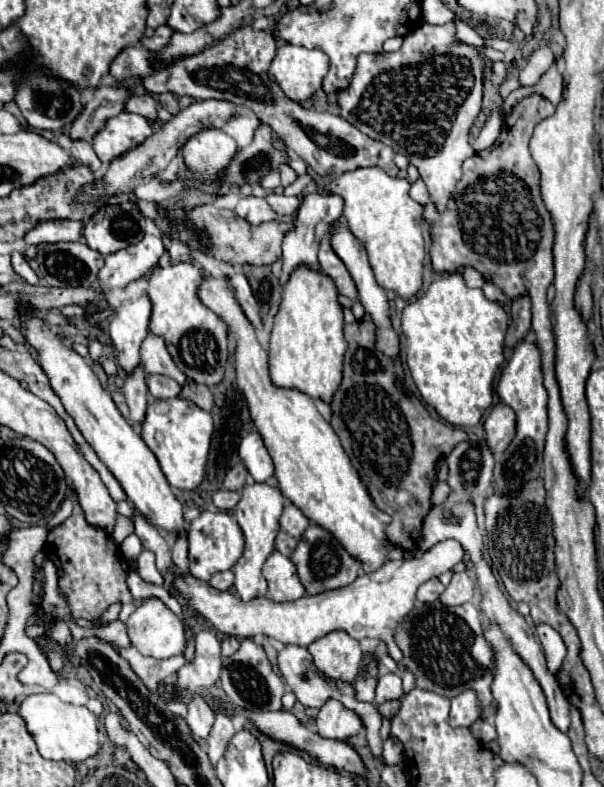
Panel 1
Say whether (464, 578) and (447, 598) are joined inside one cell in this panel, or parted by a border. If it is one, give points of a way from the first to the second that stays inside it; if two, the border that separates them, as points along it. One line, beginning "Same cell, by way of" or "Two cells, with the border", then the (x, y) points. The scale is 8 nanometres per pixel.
Same cell, by way of (453, 587)

